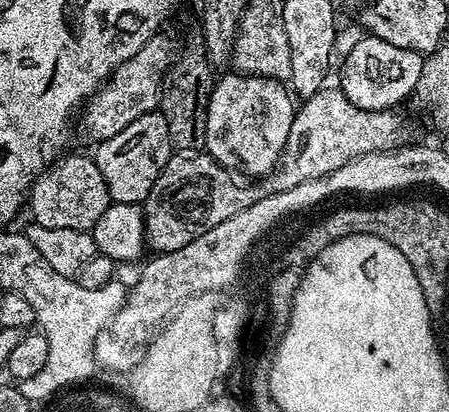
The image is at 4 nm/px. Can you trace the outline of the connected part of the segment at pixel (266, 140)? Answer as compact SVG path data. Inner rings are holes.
M232 72L226 77L218 76L209 91L204 148L224 169L242 169L257 177L253 179L261 179L273 173L281 160L291 131L295 101L281 90L284 89L282 82L272 77Z

